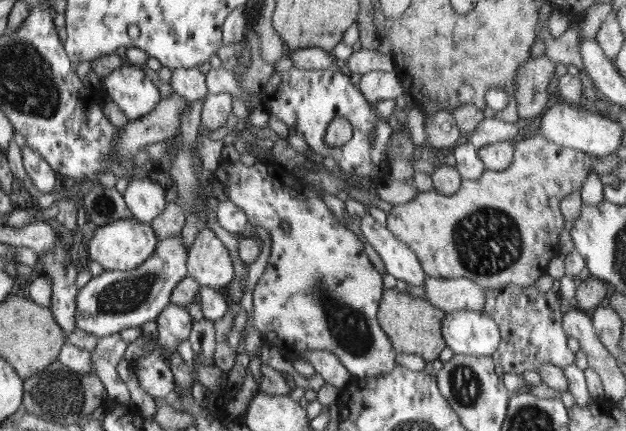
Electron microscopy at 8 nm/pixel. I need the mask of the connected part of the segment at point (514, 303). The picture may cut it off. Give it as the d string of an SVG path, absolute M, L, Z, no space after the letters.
M536 282L529 286L512 284L508 287L485 288L486 303L482 309L498 325L501 335L500 345L493 353L495 365L500 365L506 373L521 374L524 371L539 369L543 363L551 363L562 368L575 363L575 353L568 348L567 335L563 330L563 313L560 310L561 296L557 287L542 293Z

